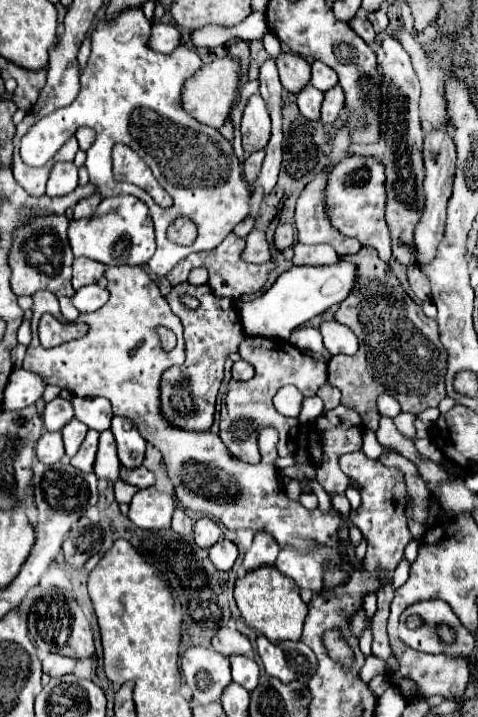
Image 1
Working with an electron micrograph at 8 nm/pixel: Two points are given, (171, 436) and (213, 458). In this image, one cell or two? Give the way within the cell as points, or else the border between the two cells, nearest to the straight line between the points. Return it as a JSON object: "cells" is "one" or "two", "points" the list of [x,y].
{"cells":"one","points":[[192,450]]}

